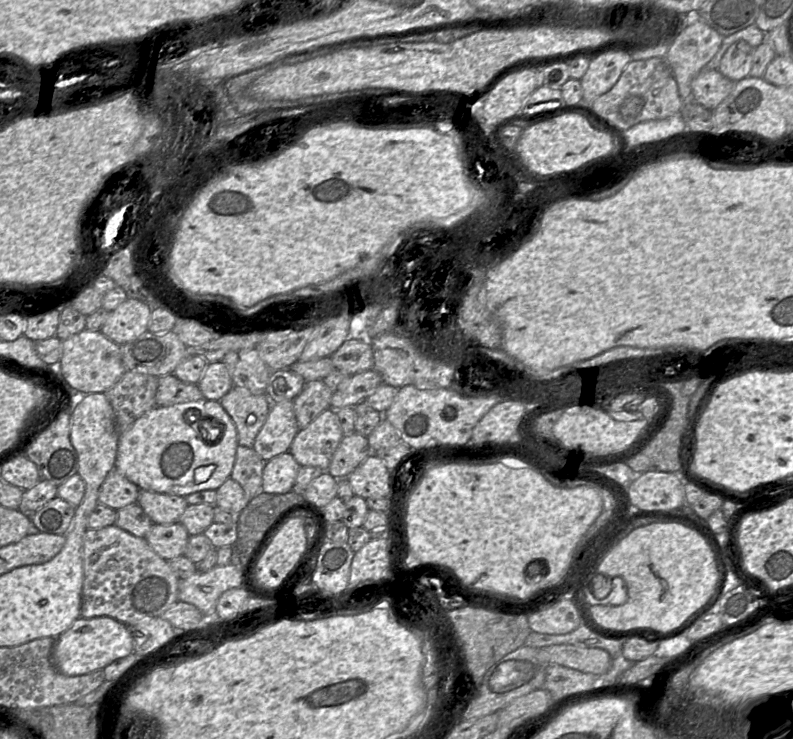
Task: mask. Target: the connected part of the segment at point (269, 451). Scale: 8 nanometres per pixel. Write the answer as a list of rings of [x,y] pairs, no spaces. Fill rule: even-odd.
[[[293,400],[272,403],[268,417],[252,448],[263,461],[269,461],[289,451],[299,430]]]

